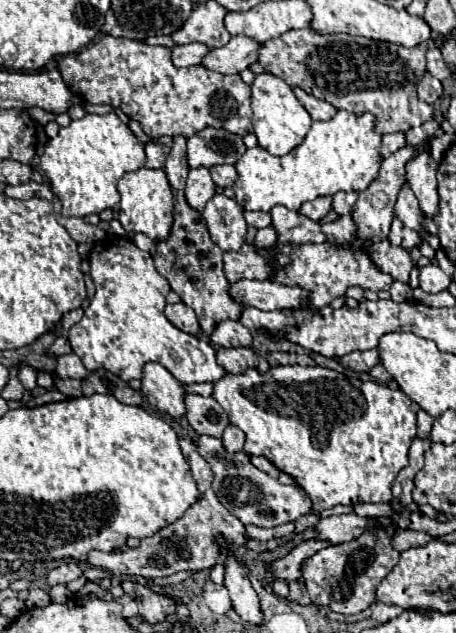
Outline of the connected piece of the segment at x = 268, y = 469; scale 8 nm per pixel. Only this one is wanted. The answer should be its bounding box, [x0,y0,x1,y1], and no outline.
[251,457,279,477]

